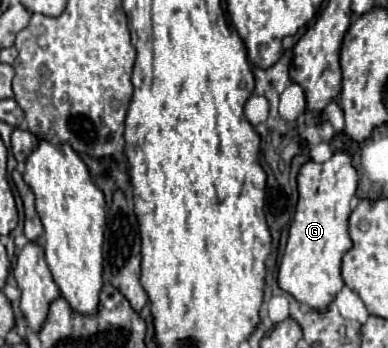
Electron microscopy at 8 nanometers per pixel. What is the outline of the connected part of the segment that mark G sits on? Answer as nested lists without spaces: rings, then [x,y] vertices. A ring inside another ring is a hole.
[[[337,152],[325,164],[307,162],[299,170],[297,186],[299,202],[291,222],[287,248],[279,264],[279,288],[315,312],[327,312],[329,304],[343,290],[341,258],[353,246],[347,222],[351,198],[357,190],[357,172],[351,166],[351,158],[345,152]]]

